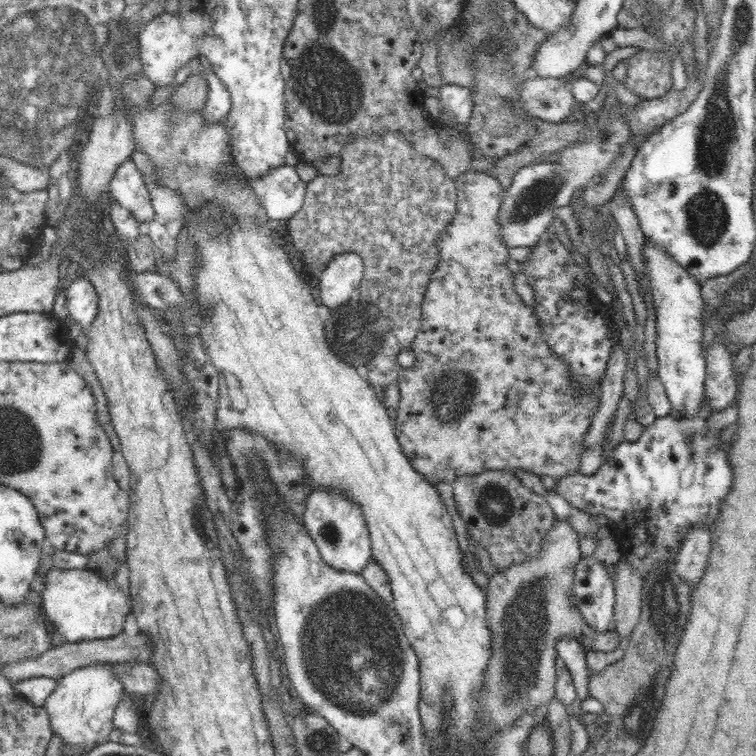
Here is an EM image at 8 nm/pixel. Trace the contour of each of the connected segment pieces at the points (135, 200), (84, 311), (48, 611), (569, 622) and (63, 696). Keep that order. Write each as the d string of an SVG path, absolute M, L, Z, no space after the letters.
M132 158L118 166L108 192L112 200L127 208L142 224L157 218L144 178Z
M80 272L65 293L69 316L84 330L91 328L97 318L97 294L89 277Z
M52 567L43 580L42 590L43 610L55 627L50 635L52 646L64 643L80 642L81 640L110 638L124 634L124 623L132 606L129 597L124 594L120 586L105 575L83 569L58 569Z
M557 519L554 526L548 530L548 534L542 540L540 554L536 558L530 558L520 564L512 564L506 570L498 571L489 578L489 586L485 591L487 597L487 624L492 631L492 655L486 670L484 670L484 682L482 690L478 692L478 707L480 714L474 722L475 734L486 743L494 734L502 732L508 726L514 726L513 722L528 711L547 712L549 702L555 696L556 660L559 657L556 651L556 643L560 637L568 635L578 640L584 648L594 651L615 654L618 651L621 640L616 630L608 630L606 633L593 632L585 622L582 614L574 605L575 593L573 582L575 570L580 556L580 535L570 523Z
M102 662L72 670L60 677L55 690L43 704L54 735L58 735L64 745L83 746L88 750L101 742L109 741L114 730L114 710L122 698L122 692L125 692L124 685L114 673L113 666Z

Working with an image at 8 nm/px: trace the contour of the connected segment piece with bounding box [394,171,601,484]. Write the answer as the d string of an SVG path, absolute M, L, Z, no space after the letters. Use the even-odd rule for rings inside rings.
M467 171L465 174L458 176L455 179L456 182L456 214L454 214L454 218L452 218L452 222L444 228L441 233L441 237L437 242L437 247L439 248L439 257L438 264L436 264L436 268L430 272L430 282L428 282L428 288L426 288L425 297L422 302L422 310L421 310L421 325L417 330L417 335L414 337L412 346L410 347L415 354L415 362L414 364L407 369L400 368L398 372L397 378L397 386L400 392L400 401L398 403L397 408L397 417L394 420L394 428L397 439L401 444L401 449L404 451L404 454L408 457L408 460L412 463L412 466L420 473L426 477L428 482L435 484L436 482L440 482L440 480L447 480L448 482L454 482L454 478L458 478L458 476L474 476L487 470L504 470L505 472L514 473L516 470L527 470L528 472L532 472L538 476L550 476L555 480L560 480L560 478L564 478L564 476L570 476L570 474L576 474L579 472L578 468L580 468L580 456L584 454L584 451L587 449L582 445L582 438L584 438L584 434L588 432L588 426L590 426L590 420L592 420L592 416L596 414L596 408L598 408L598 402L600 401L601 396L601 386L598 383L594 383L588 390L588 394L575 394L572 393L572 387L570 387L570 371L568 371L568 366L564 364L564 360L560 359L552 349L550 349L550 345L546 343L546 339L544 339L544 333L542 333L542 327L540 327L540 323L538 323L538 317L536 317L536 313L534 313L534 308L530 307L530 305L526 305L522 298L516 293L514 289L514 280L512 279L512 271L506 265L506 262L510 260L510 254L507 245L504 241L502 241L502 227L500 227L500 223L498 223L498 212L500 212L500 206L502 204L502 200L504 198L504 187L500 185L500 182L496 178L492 178L492 176L488 176L483 172L472 172Z

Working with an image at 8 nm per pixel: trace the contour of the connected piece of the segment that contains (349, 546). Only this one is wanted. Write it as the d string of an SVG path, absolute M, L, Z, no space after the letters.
M316 488L308 494L302 521L314 539L321 557L336 570L360 573L372 558L368 525L360 507L339 490Z

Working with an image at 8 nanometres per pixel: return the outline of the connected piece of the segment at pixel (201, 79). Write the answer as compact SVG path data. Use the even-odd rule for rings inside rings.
M190 73L186 81L178 85L170 96L170 103L175 108L188 112L200 112L207 101L208 83L205 75Z

